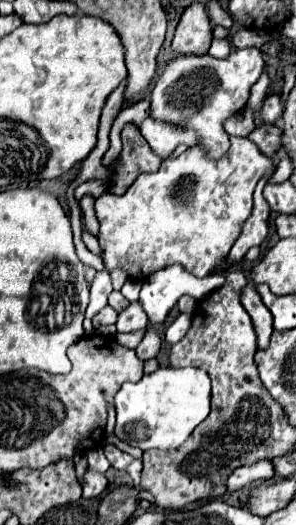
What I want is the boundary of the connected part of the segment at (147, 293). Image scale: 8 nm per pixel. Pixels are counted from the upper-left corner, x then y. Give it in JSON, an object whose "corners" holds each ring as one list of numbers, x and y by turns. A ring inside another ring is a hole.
{"corners":[[240,262,233,264,227,271,222,273,222,275,208,275,204,279,198,279,194,275,190,275,186,269,182,269,182,265,170,265,154,275,150,275,144,283,142,283,142,291,140,291,140,305,144,309,144,313,148,315,148,321,150,325,160,325,164,323,164,319,168,317,170,309,176,305,176,301,182,297,182,295,190,295,194,299,202,299,206,297,208,293,212,293,214,289,222,287,224,281,226,281,227,275,236,268,241,268,242,264]]}

